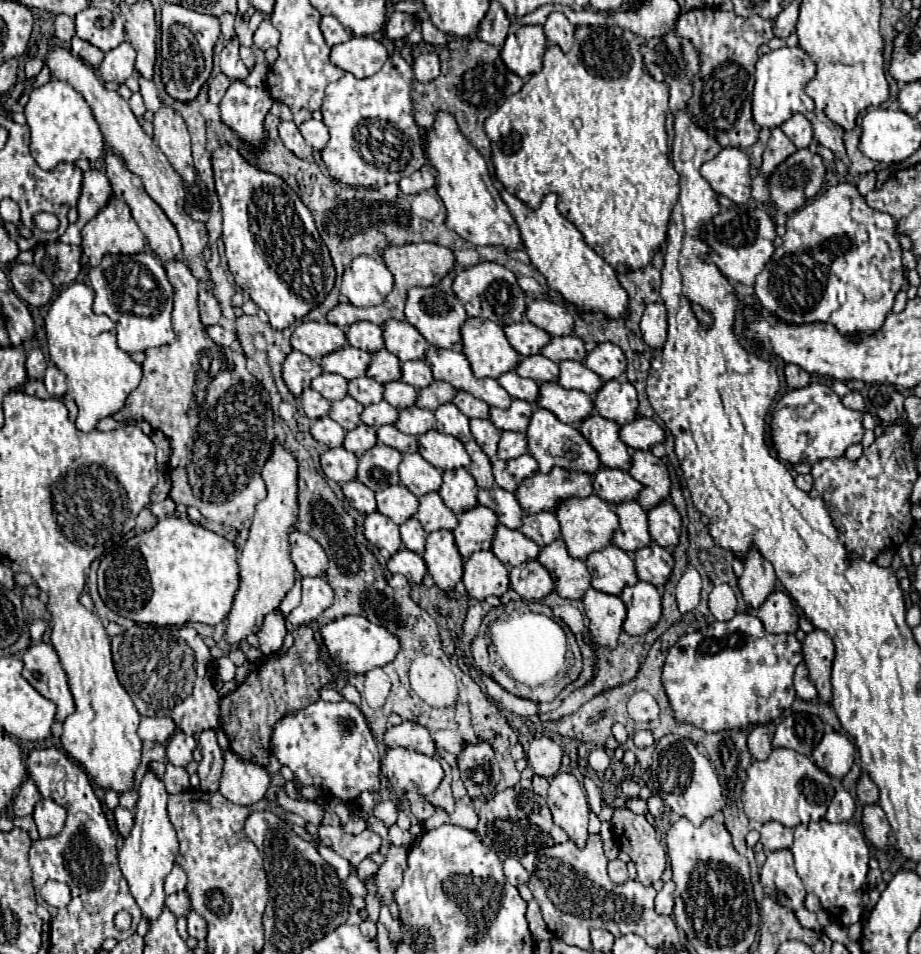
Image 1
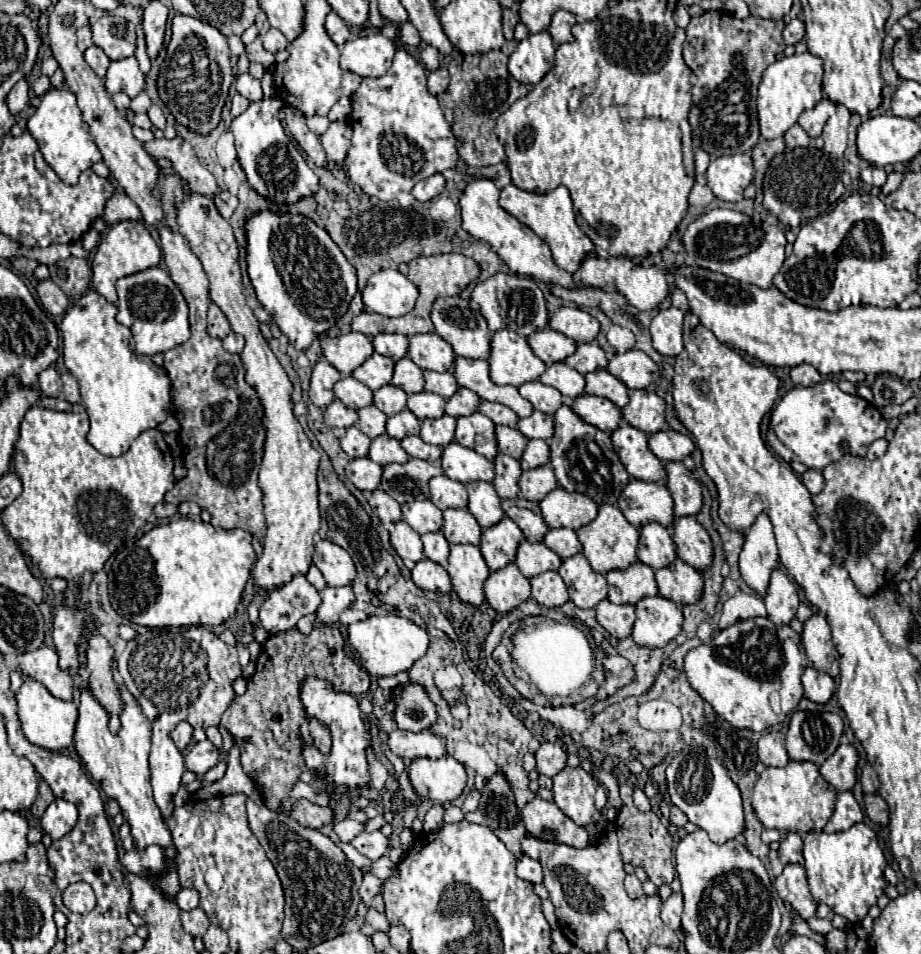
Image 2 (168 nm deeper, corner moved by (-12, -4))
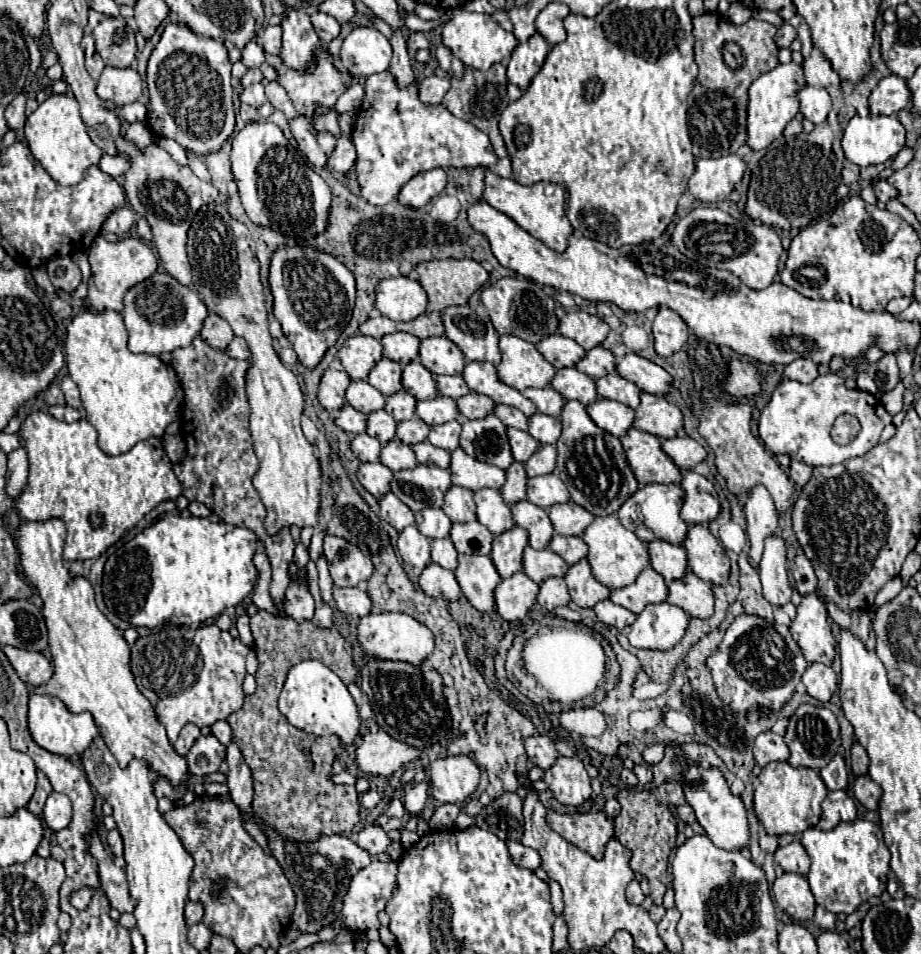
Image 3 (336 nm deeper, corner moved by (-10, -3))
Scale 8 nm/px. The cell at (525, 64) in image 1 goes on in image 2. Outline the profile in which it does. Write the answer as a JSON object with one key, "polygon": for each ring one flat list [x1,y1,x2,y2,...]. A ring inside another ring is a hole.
{"polygon":[[547,30,529,34,525,40,521,40,515,48,515,52,509,56,509,72,511,76,529,86,537,84,555,62,555,44]]}

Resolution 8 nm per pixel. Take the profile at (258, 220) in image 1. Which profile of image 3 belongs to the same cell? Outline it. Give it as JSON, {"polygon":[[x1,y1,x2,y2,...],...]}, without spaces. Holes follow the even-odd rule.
{"polygon":[[283,245,283,247,277,247,271,255,267,283,273,295,273,315,281,323,285,337,291,341,299,361,309,369,315,367,321,361,323,353,337,341,337,337,349,323,349,317,355,305,353,273,331,253,325,253,307,245]]}

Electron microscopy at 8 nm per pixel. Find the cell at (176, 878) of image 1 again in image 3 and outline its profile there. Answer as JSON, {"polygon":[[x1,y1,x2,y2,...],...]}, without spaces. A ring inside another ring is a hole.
{"polygon":[[187,901,187,905,185,905,185,921,187,921,187,925,199,923,201,917,203,917,203,905,199,901]]}

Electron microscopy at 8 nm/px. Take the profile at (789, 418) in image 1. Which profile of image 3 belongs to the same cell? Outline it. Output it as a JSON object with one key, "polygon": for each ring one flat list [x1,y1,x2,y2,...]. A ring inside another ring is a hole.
{"polygon":[[827,373,827,375,819,375,809,385,783,379,775,389,767,407,761,411,759,437,763,439,765,447,775,455,785,453,793,461,803,461,811,467,819,467,819,465,837,465,849,457,865,455,871,447,877,445,883,427,887,427,889,423,891,423,891,415,871,393,847,389,843,385,841,375],[845,413,859,419,861,431,849,445,835,445,829,431,835,419]]}

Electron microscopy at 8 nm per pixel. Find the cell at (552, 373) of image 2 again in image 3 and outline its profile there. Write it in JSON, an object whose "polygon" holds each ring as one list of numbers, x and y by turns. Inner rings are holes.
{"polygon":[[575,367,559,369,551,381,551,387,559,391,565,399,575,399,583,405,591,405,593,401,597,401,595,381]]}

